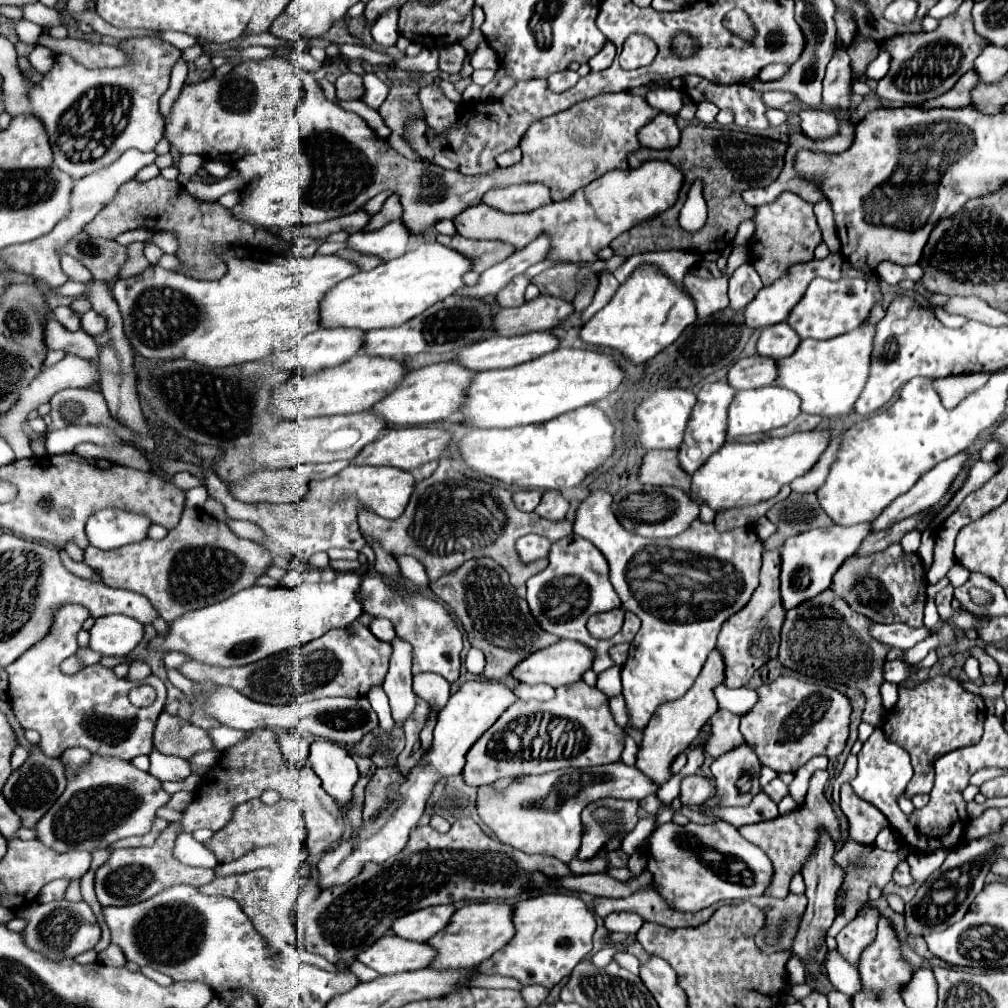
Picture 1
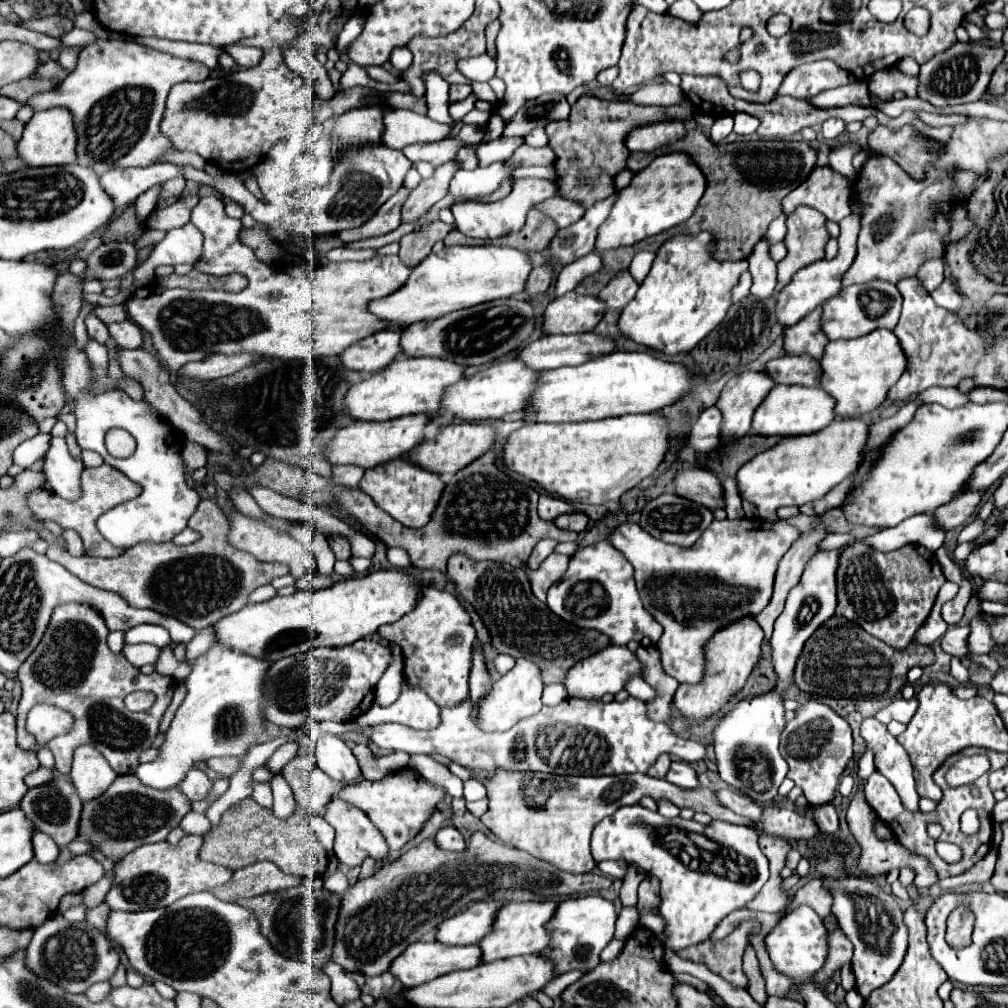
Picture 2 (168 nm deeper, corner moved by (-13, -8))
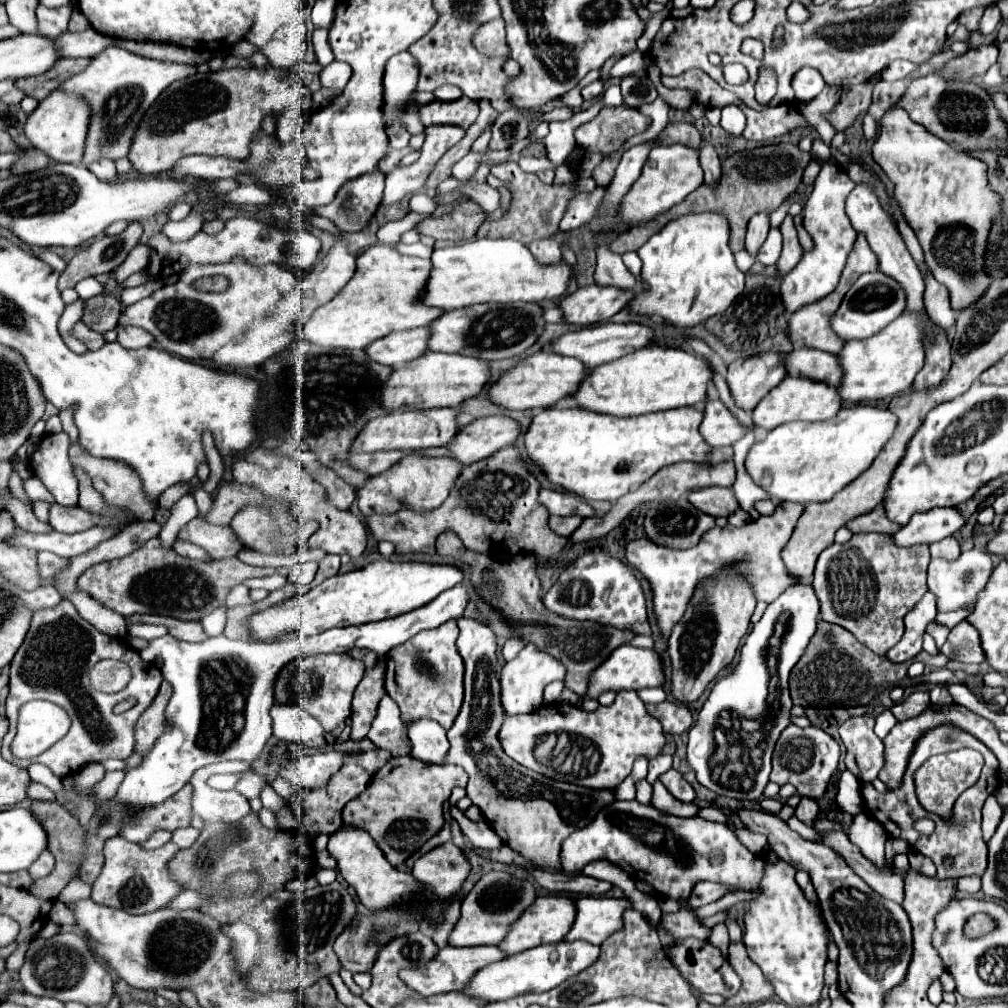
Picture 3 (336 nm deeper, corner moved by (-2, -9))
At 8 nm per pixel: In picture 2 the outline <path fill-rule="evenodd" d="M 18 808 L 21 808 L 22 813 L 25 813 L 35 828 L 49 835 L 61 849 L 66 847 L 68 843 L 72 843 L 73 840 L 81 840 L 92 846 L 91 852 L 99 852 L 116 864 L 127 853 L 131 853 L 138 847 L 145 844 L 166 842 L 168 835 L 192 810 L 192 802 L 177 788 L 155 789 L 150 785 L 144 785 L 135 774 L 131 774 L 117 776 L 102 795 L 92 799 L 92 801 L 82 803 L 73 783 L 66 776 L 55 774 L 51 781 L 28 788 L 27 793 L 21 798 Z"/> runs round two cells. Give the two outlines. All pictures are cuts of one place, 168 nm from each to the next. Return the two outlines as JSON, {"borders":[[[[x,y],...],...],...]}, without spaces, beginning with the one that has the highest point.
{"borders":[[[[55,774],[51,781],[28,788],[27,793],[21,798],[18,808],[21,808],[22,813],[25,813],[35,828],[49,835],[62,849],[68,843],[76,840],[82,806],[83,803],[73,783],[66,776]]],[[[135,774],[119,775],[109,785],[109,788],[99,797],[83,803],[80,818],[78,820],[78,835],[76,840],[81,840],[92,846],[91,852],[99,852],[107,859],[118,863],[134,849],[145,844],[166,842],[168,835],[177,828],[183,817],[192,810],[192,802],[186,795],[180,793],[177,788],[155,789],[150,785],[144,785]]]]}

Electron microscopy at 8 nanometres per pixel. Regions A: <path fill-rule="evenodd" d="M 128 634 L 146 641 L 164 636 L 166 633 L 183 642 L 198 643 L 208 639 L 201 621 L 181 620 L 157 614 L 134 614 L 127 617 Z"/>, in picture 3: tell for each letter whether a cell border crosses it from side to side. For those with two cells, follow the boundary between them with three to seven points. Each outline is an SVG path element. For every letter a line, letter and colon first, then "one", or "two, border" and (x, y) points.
A: two, border (128, 624), (131, 622), (159, 623), (163, 624), (168, 632)

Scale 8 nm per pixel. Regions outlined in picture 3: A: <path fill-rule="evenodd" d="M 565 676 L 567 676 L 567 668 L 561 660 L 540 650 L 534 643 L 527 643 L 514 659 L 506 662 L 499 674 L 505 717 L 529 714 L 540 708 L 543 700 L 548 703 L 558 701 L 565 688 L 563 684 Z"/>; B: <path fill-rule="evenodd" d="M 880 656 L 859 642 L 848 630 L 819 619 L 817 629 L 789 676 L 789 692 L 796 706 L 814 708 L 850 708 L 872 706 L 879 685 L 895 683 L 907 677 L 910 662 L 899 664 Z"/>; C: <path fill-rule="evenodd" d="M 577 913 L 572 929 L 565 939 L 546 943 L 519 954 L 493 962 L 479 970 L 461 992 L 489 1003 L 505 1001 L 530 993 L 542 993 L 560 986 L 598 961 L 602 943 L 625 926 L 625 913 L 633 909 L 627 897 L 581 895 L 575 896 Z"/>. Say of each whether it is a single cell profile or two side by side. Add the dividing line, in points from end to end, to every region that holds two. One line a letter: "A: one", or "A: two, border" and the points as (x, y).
A: two, border (562, 681), (555, 680), (550, 682), (543, 689), (543, 699)
B: one
C: two, border (565, 939), (583, 939), (600, 945)

